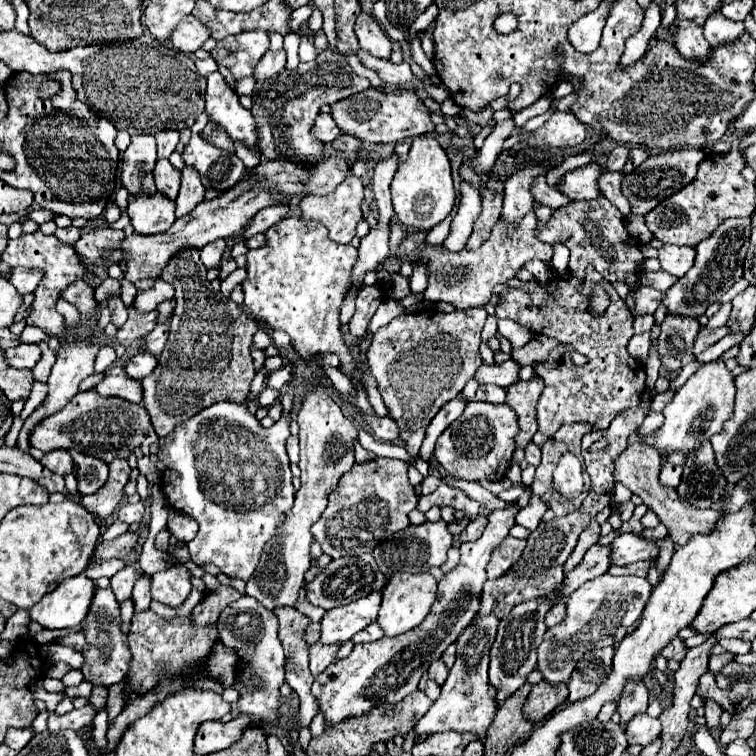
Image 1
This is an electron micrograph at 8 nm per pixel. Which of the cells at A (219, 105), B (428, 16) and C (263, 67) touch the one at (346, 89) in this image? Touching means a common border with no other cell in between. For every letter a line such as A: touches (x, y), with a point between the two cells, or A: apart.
A: touches (256, 133)
B: apart
C: touches (271, 77)

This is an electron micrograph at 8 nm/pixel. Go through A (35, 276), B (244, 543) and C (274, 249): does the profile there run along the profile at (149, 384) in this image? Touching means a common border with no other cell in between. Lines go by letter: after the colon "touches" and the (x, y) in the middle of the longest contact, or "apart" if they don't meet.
A: apart
B: touches (201, 410)
C: touches (251, 315)

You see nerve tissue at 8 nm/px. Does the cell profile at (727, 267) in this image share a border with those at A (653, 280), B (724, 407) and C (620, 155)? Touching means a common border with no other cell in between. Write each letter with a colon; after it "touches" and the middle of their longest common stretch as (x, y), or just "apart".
A: touches (671, 285)
B: apart
C: apart

